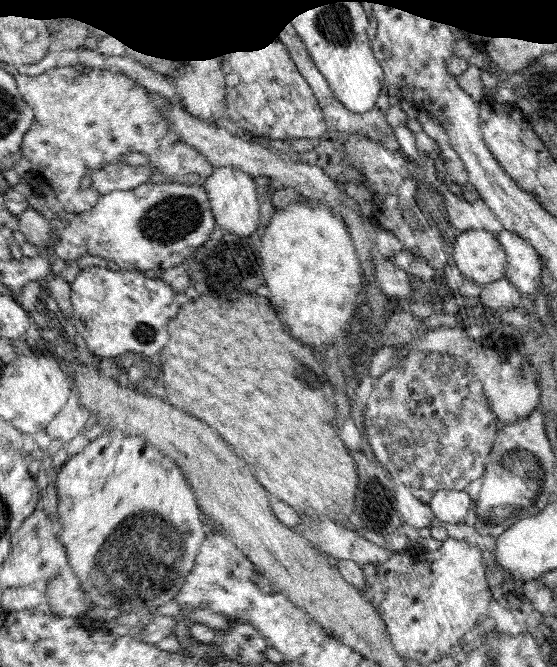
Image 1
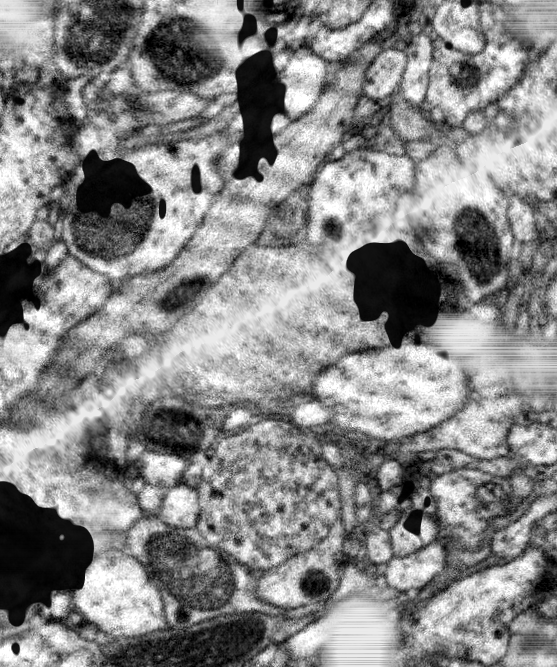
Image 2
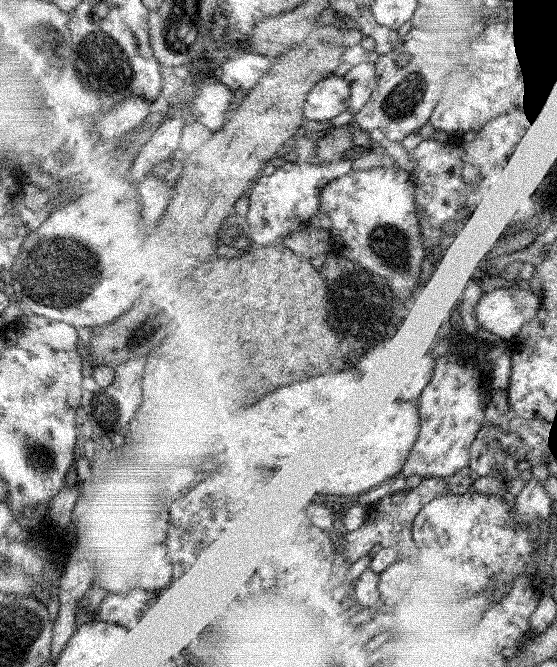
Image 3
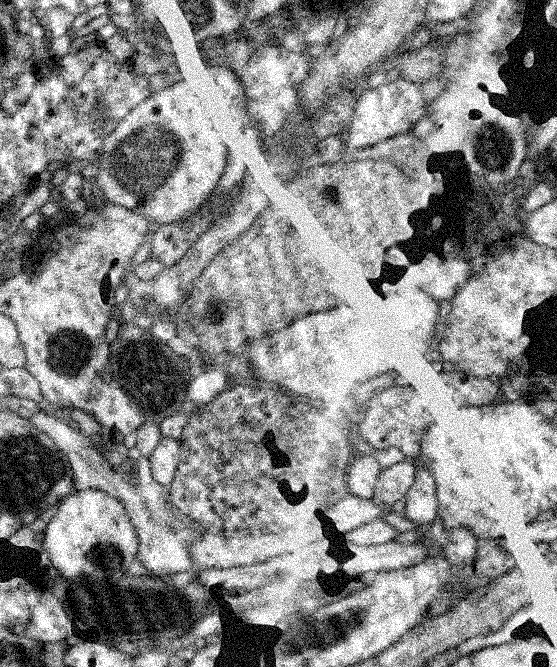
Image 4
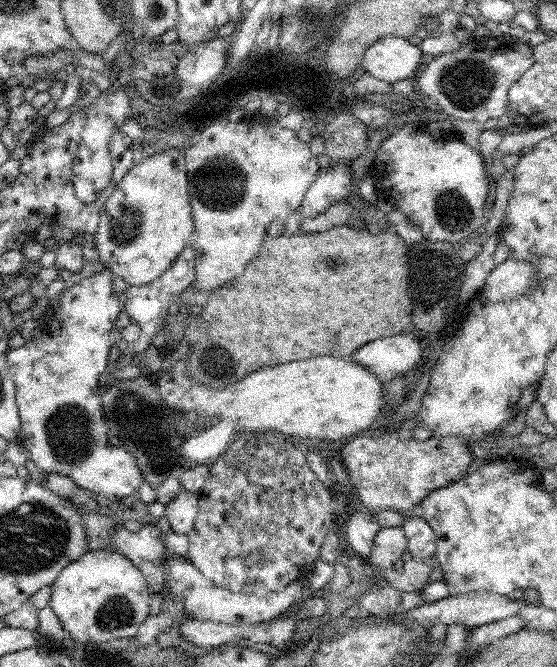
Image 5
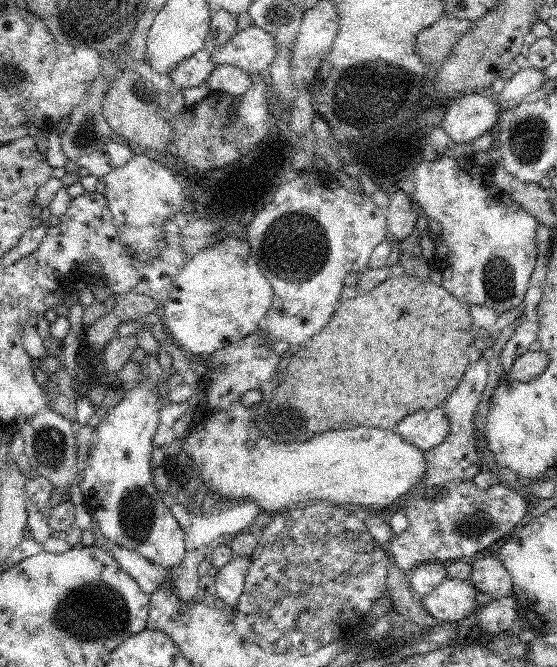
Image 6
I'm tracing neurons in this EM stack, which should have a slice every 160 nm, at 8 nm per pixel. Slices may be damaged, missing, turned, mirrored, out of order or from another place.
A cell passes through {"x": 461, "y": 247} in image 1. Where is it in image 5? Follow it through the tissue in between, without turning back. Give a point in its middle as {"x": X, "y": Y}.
{"x": 391, "y": 544}

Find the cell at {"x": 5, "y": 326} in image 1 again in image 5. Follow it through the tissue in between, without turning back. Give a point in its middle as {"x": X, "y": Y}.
{"x": 392, "y": 61}

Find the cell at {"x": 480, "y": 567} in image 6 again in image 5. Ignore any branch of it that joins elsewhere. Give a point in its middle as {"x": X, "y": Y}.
{"x": 422, "y": 539}

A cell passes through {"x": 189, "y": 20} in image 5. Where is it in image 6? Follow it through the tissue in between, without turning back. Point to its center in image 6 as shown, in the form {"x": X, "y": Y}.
{"x": 252, "y": 50}

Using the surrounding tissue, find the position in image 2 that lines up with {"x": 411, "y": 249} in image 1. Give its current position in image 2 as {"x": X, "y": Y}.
{"x": 428, "y": 479}

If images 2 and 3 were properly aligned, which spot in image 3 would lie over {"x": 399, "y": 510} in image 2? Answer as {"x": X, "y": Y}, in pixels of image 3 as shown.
{"x": 386, "y": 558}

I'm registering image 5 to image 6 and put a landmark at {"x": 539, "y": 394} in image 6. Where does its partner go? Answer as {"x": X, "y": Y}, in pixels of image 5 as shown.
{"x": 502, "y": 320}

